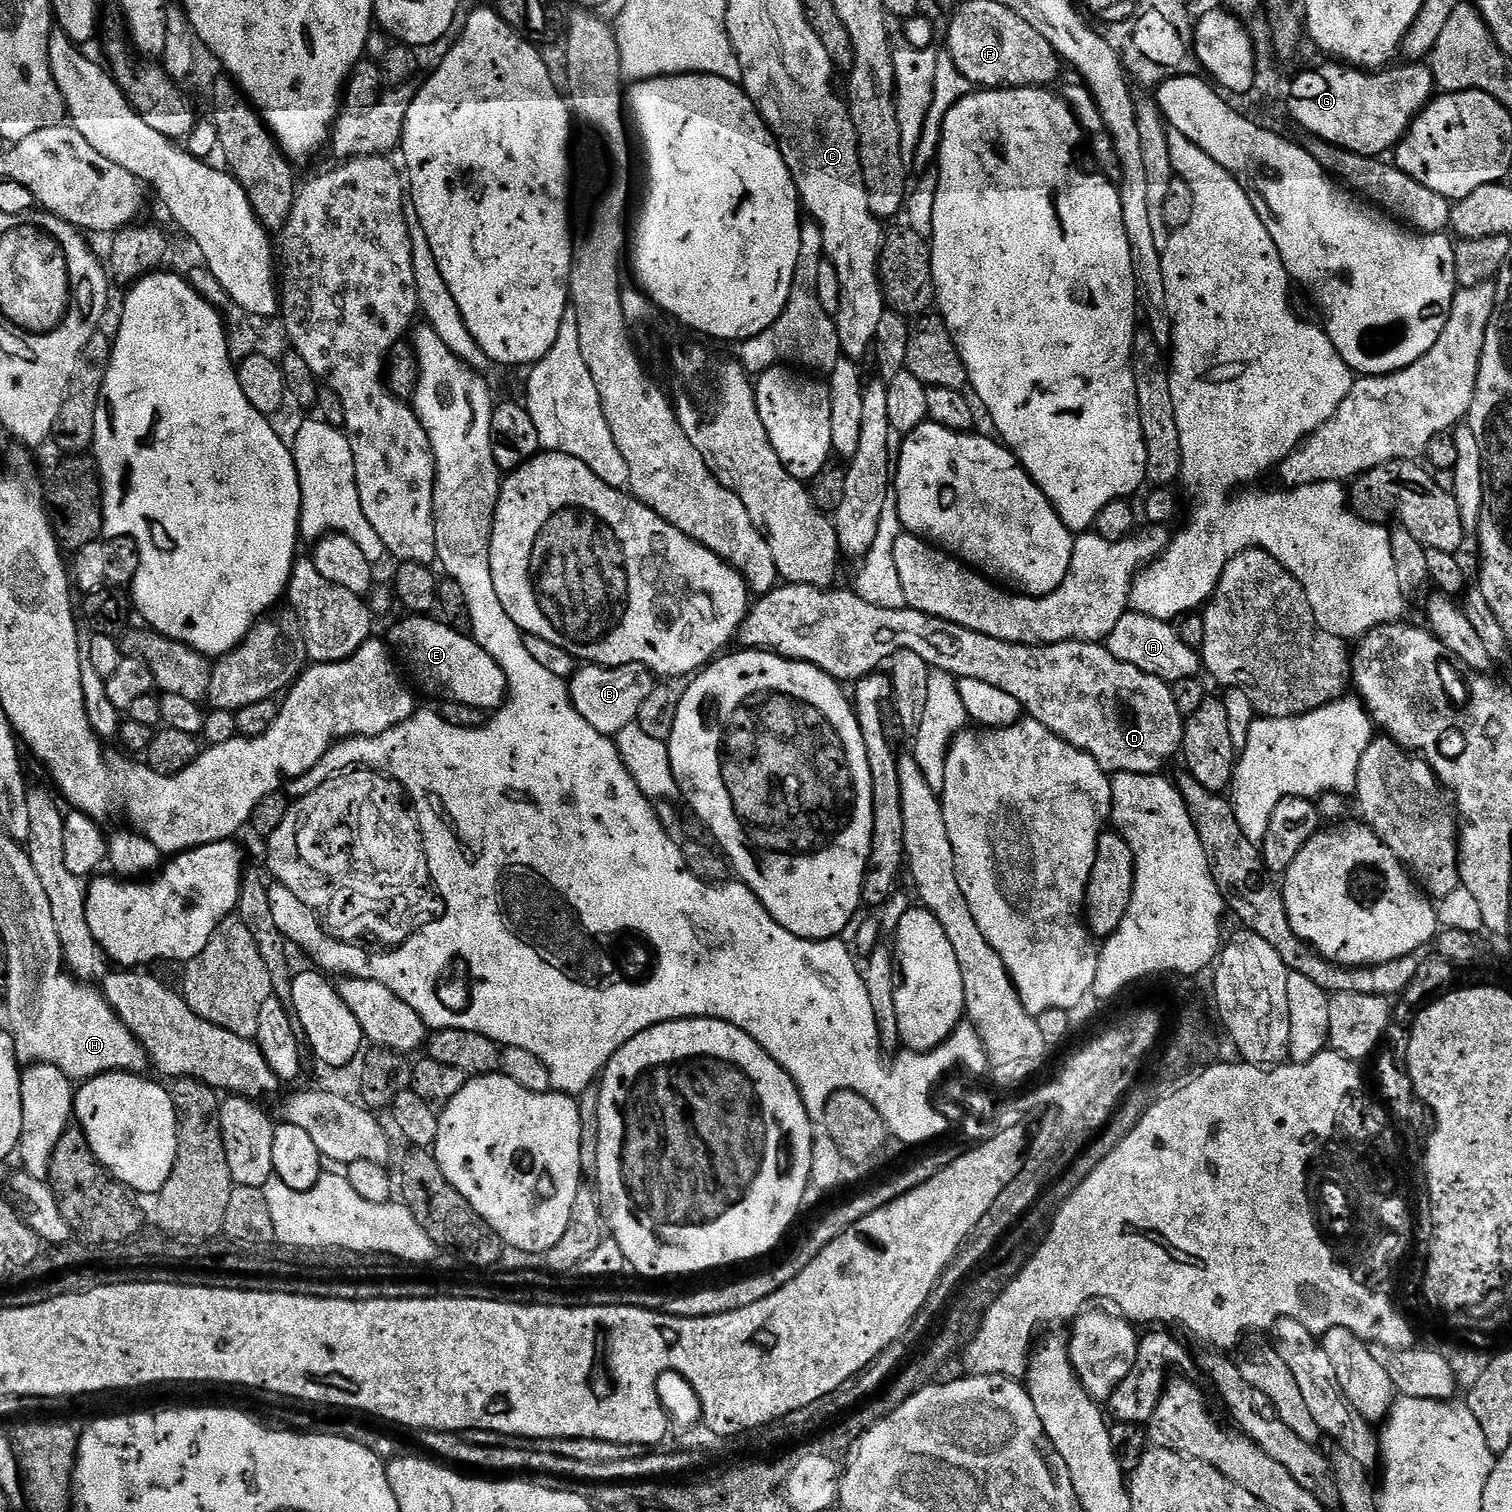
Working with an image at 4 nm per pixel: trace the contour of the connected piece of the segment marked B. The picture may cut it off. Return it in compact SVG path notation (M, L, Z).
M627 664L617 668L584 666L571 677L570 691L578 714L582 714L582 718L586 718L586 722L590 722L594 730L615 738L626 726L636 723L638 710L642 710L642 702L650 698L657 683L657 677L641 664Z

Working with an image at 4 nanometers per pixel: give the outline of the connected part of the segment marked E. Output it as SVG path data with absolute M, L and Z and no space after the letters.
M409 615L407 619L408 621L398 621L389 630L386 640L401 657L404 655L408 659L408 664L412 667L413 674L422 683L429 684L432 688L436 688L441 684L458 703L465 704L468 708L489 708L489 710L495 710L507 701L508 683L506 682L506 674L502 674L500 664L494 662L494 658L490 658L490 654L486 654L486 650L482 650L480 643L472 639L471 635L464 633L463 636L462 633L455 632L450 625L443 624L440 620L432 620L436 618L433 618L431 615Z

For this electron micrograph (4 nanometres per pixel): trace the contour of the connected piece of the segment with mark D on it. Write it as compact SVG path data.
M785 584L765 592L759 597L760 600L749 607L744 621L736 631L736 640L739 647L744 650L755 650L757 652L772 652L776 656L784 656L788 660L797 660L813 664L822 669L826 674L830 674L837 682L855 682L870 673L883 669L891 661L892 657L902 650L910 650L918 654L929 668L945 672L955 677L957 681L962 679L978 679L986 682L987 685L996 686L999 690L1004 690L1021 704L1023 711L1031 719L1038 721L1046 730L1050 730L1058 738L1062 738L1068 744L1073 744L1078 750L1090 754L1098 762L1098 766L1103 772L1115 774L1118 772L1129 772L1130 774L1146 774L1154 776L1165 771L1168 760L1177 759L1178 753L1184 746L1184 726L1186 723L1185 713L1180 713L1180 704L1176 701L1176 696L1172 693L1173 685L1167 680L1158 678L1154 674L1146 674L1138 670L1138 666L1130 666L1130 662L1122 662L1110 654L1103 643L1088 643L1086 641L1066 641L1054 642L1053 644L1015 644L1014 642L1002 642L998 638L990 638L986 634L978 634L974 630L966 630L966 626L958 626L954 622L946 622L942 618L934 618L930 614L922 614L918 610L910 607L895 608L894 610L882 610L878 606L870 606L861 596L856 595L855 591L836 592L832 588L815 588L805 584Z

